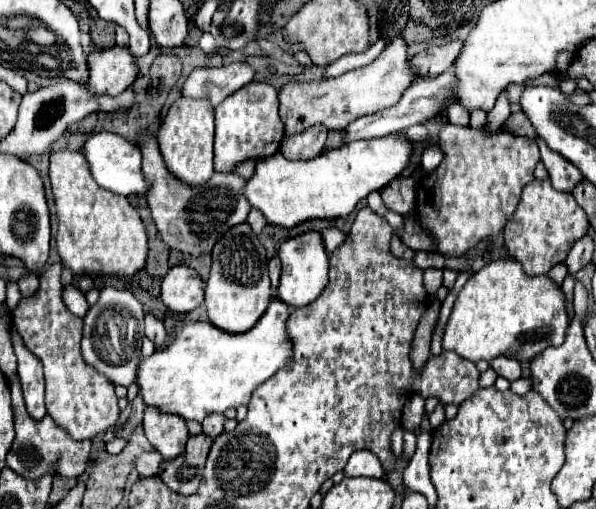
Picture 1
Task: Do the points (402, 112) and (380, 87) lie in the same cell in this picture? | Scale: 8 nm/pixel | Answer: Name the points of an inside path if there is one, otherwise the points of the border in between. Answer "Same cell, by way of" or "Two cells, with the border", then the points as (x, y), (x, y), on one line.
Two cells, with the border (344, 131), (347, 125), (353, 124), (362, 116), (375, 114), (383, 109), (394, 107), (394, 104), (399, 102), (406, 88), (409, 88), (415, 79)

